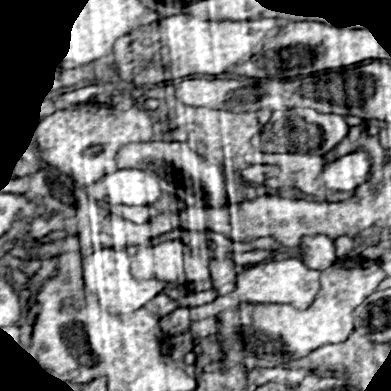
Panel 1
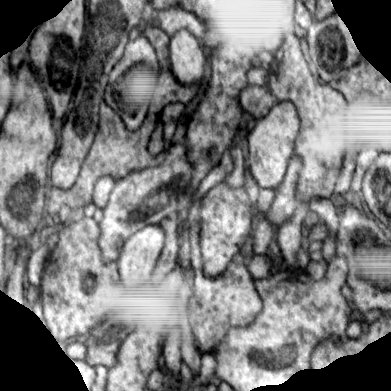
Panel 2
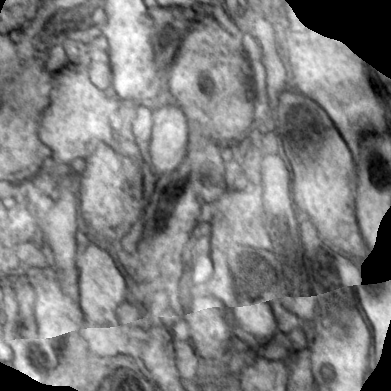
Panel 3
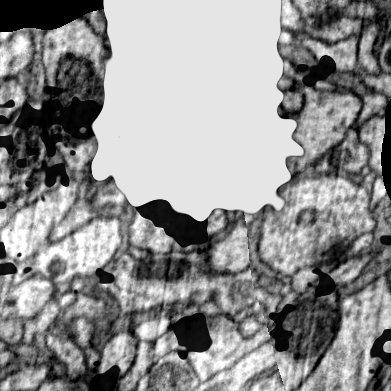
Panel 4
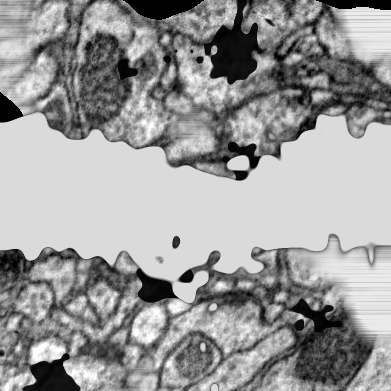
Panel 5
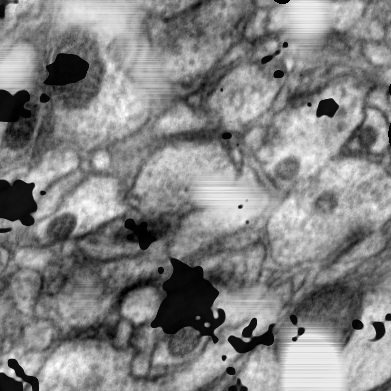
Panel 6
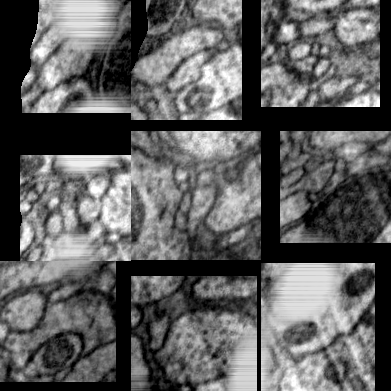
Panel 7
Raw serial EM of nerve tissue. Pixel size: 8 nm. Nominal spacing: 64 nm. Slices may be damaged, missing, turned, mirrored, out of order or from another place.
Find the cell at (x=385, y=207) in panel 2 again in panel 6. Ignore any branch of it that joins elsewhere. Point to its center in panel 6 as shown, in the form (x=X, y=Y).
(x=11, y=126)

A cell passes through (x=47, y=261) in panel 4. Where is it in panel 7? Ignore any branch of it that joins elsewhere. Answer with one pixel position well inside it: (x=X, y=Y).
(x=236, y=73)

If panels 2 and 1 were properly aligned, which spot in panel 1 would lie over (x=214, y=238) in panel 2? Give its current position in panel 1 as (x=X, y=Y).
(x=177, y=254)

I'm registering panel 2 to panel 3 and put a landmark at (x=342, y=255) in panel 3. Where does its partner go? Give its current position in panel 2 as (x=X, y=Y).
(x=40, y=63)

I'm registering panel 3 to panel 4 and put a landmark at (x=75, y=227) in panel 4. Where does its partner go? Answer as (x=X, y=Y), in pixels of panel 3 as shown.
(x=77, y=295)

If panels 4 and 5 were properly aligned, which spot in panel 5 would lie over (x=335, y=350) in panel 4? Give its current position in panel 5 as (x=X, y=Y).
(x=372, y=362)

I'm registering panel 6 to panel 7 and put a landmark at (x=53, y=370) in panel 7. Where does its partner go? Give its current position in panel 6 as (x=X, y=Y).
(x=180, y=361)

